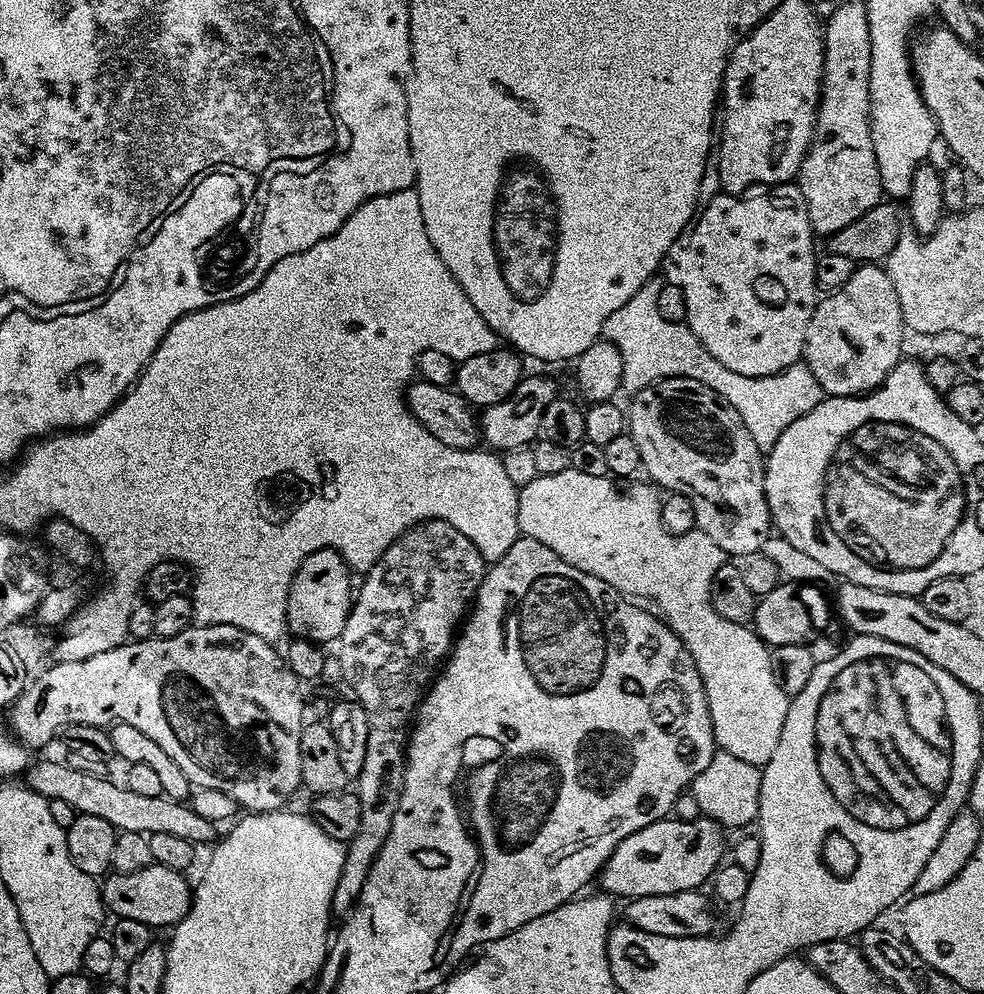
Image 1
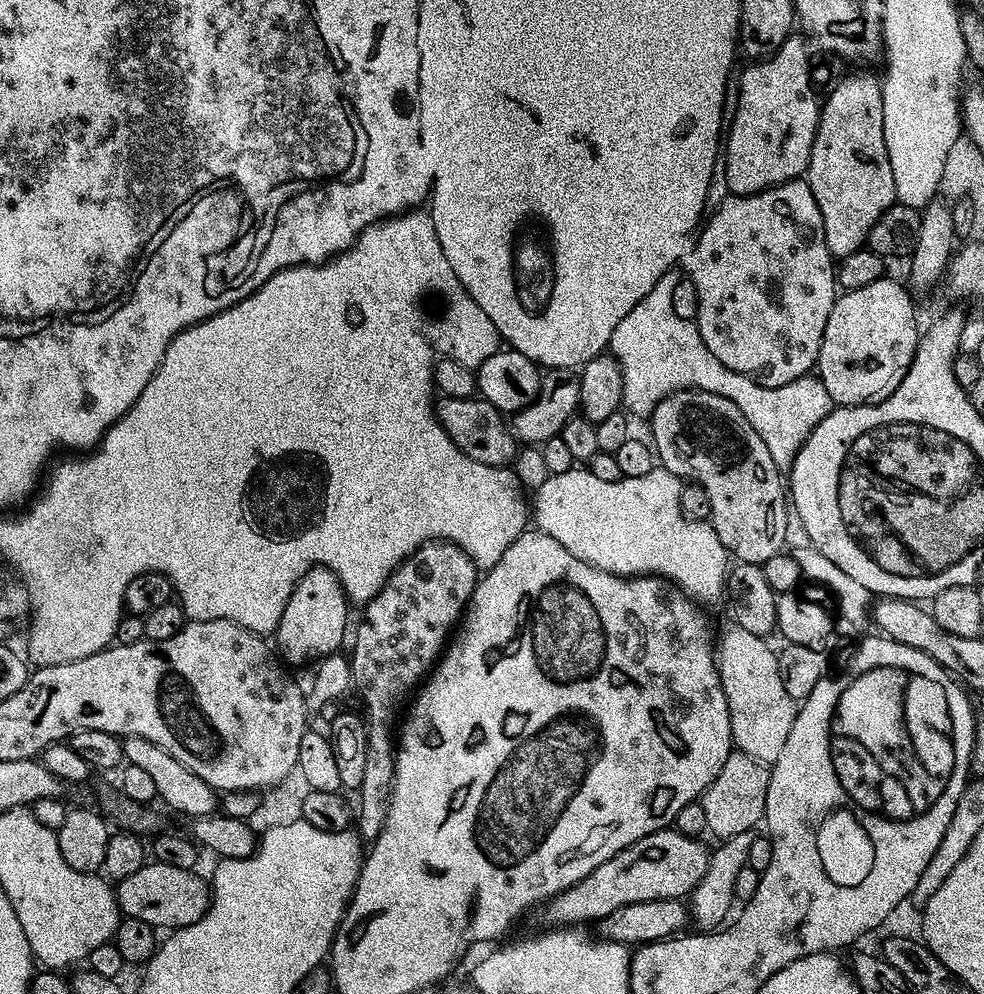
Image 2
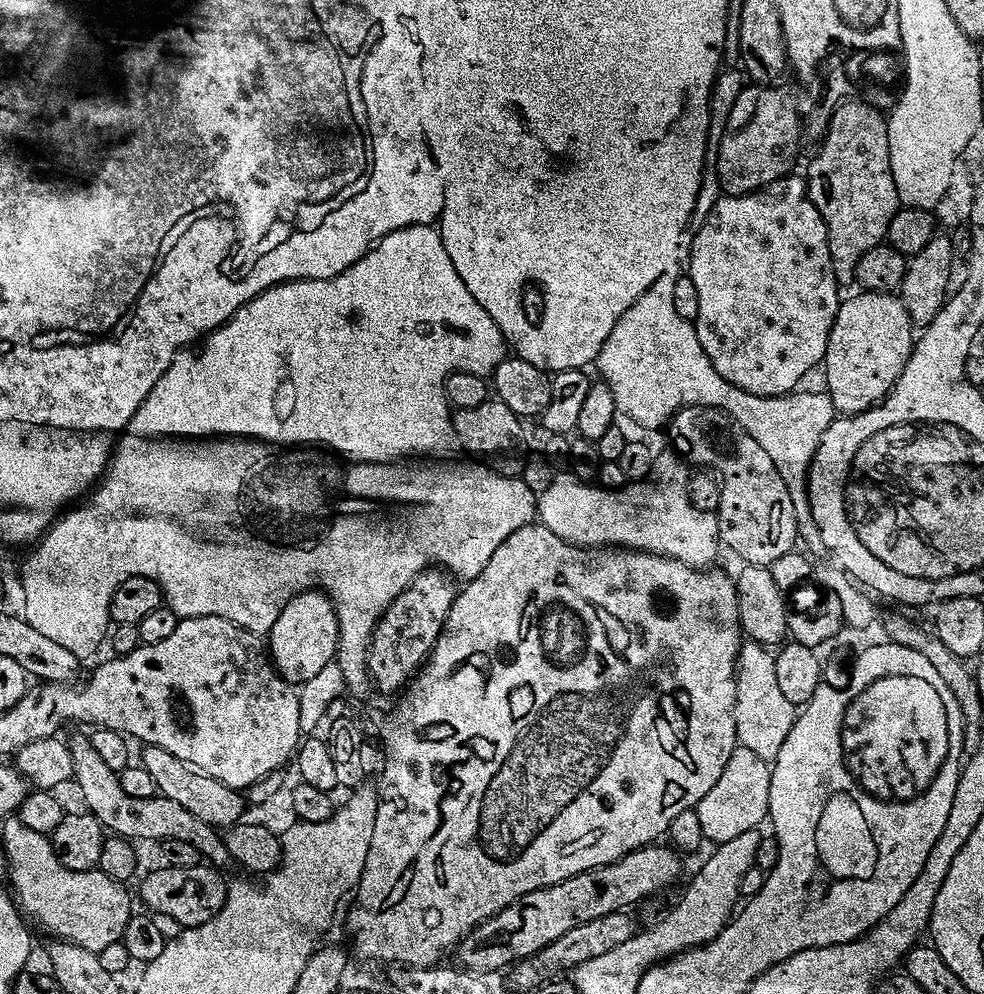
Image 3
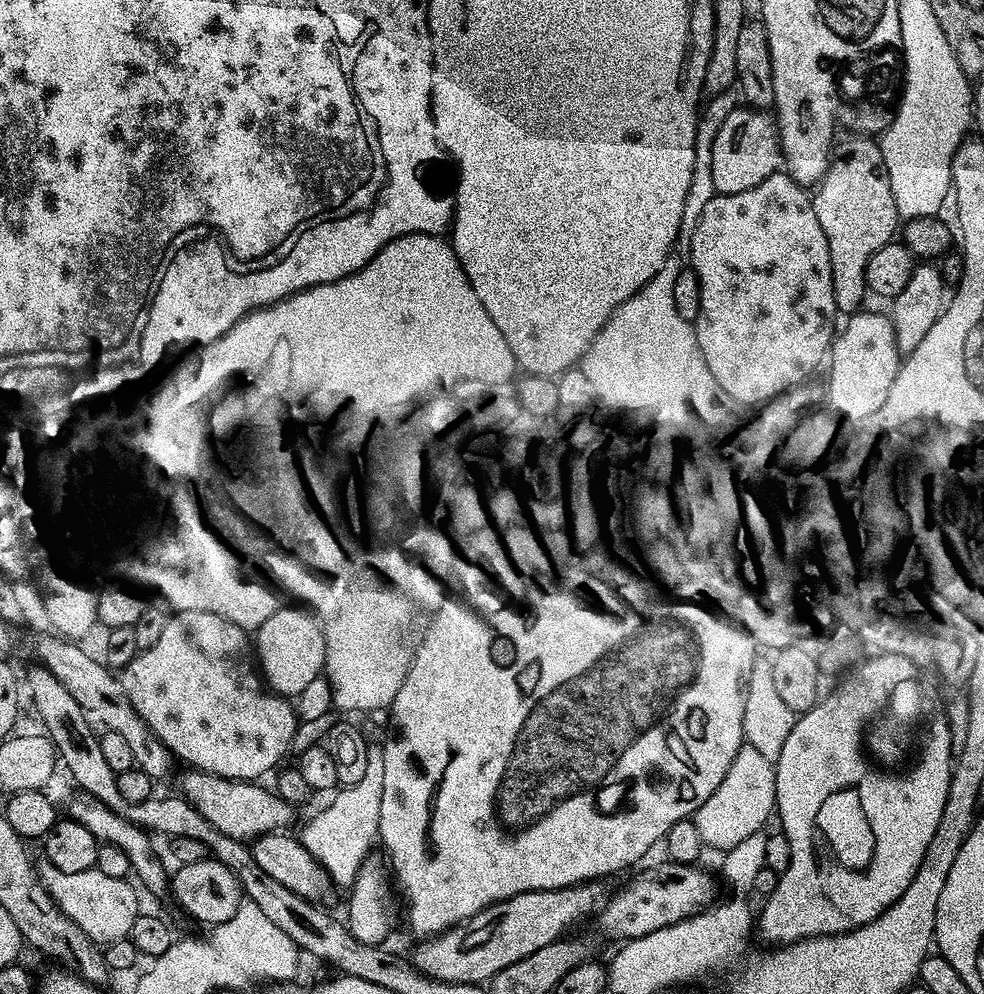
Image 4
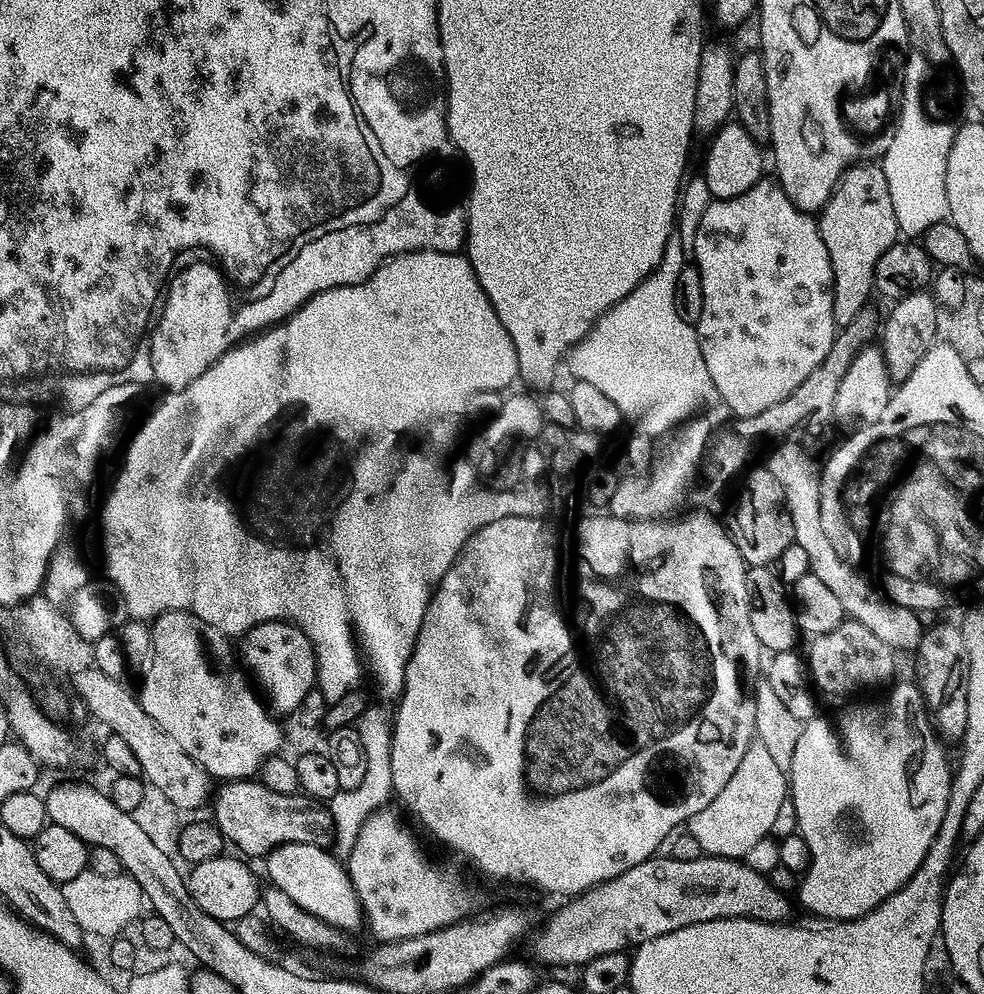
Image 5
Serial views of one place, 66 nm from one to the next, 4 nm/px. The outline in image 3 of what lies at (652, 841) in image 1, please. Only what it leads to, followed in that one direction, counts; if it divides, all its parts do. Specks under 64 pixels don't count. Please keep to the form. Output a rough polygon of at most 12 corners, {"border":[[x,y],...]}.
{"border":[[653,842],[534,890],[454,956],[507,969],[566,930],[670,887],[681,853]]}

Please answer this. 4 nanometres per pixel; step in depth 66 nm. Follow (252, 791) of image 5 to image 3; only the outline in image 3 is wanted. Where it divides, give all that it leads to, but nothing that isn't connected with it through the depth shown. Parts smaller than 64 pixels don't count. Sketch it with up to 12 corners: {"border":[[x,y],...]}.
{"border":[[149,744],[142,767],[159,795],[211,828],[241,823],[237,789]]}

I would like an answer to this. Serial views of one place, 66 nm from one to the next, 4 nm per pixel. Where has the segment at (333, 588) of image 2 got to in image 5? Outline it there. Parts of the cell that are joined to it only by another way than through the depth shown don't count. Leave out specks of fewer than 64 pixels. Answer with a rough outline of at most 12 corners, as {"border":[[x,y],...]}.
{"border":[[271,620],[243,637],[267,707],[299,713],[317,683],[304,629]]}

